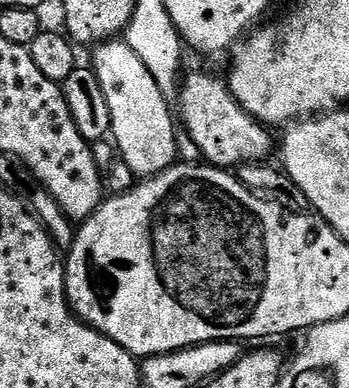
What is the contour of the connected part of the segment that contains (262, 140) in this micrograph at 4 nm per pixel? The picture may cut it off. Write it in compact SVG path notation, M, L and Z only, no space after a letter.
M192 72L183 77L182 87L178 92L180 100L180 112L178 108L178 120L188 131L188 136L192 139L192 144L201 152L203 159L211 164L213 168L223 168L225 170L235 170L242 164L259 164L271 161L274 156L274 144L272 148L272 136L267 127L260 121L254 119L243 106L241 106L229 91L227 83L216 76L211 76L208 72Z

